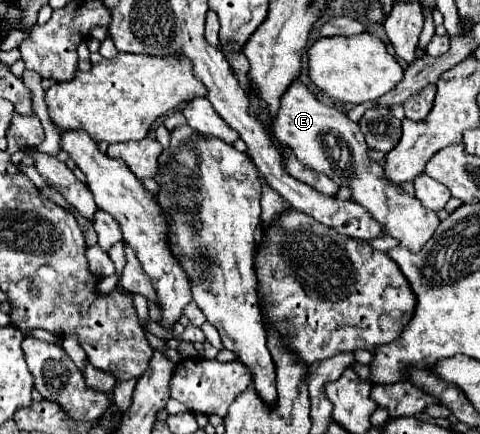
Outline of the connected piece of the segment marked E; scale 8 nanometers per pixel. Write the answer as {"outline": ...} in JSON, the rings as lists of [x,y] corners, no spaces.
{"outline":[[[294,82],[284,92],[280,98],[280,110],[268,128],[278,142],[292,148],[306,168],[326,174],[338,186],[350,188],[350,200],[368,210],[368,214],[382,224],[384,234],[396,238],[402,248],[418,252],[432,238],[440,224],[436,212],[424,208],[418,198],[410,196],[402,186],[392,184],[392,180],[386,178],[384,168],[368,156],[370,148],[360,132],[360,126],[340,110],[322,104],[302,82]]]}

